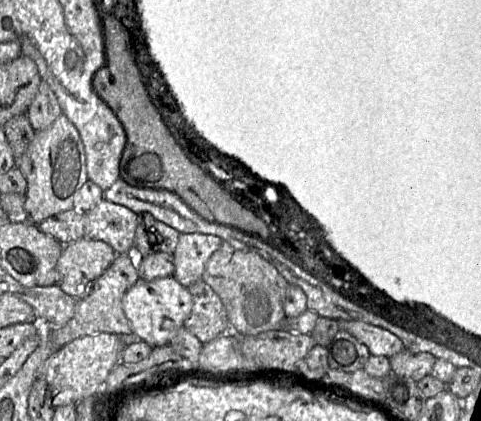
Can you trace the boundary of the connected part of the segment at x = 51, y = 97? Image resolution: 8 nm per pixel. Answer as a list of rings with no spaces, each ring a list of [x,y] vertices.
[[[42,81],[26,114],[34,131],[48,128],[61,114],[58,100],[49,85]]]

